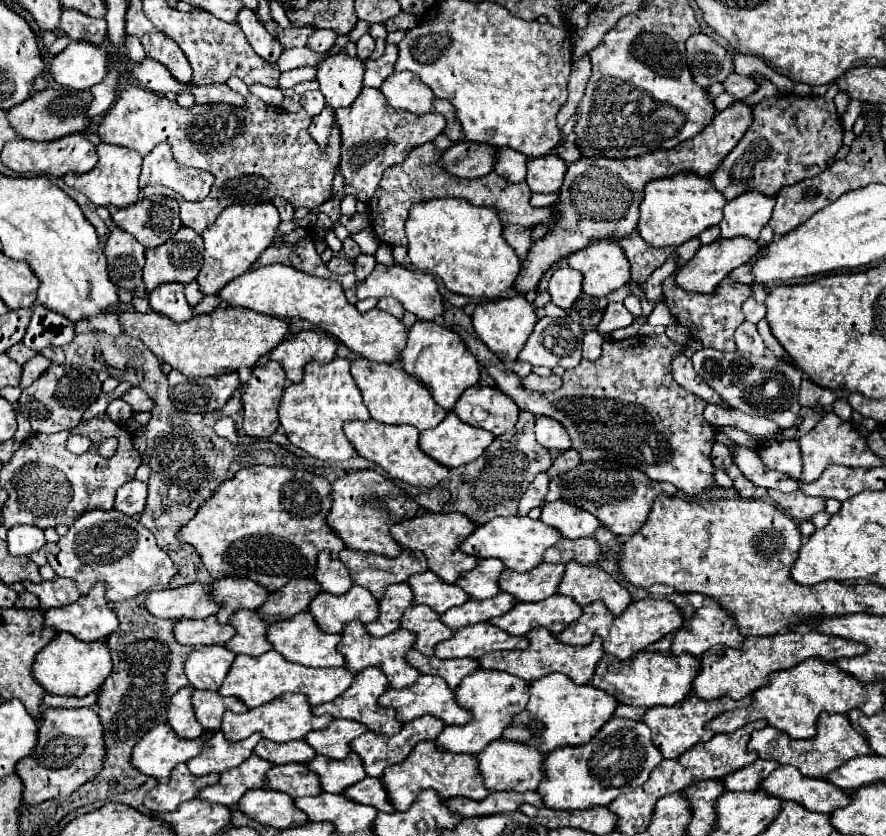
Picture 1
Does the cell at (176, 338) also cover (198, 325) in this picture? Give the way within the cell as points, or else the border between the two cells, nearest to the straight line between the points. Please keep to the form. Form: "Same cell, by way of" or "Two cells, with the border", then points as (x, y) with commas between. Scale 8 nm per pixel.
Same cell, by way of (187, 333)

